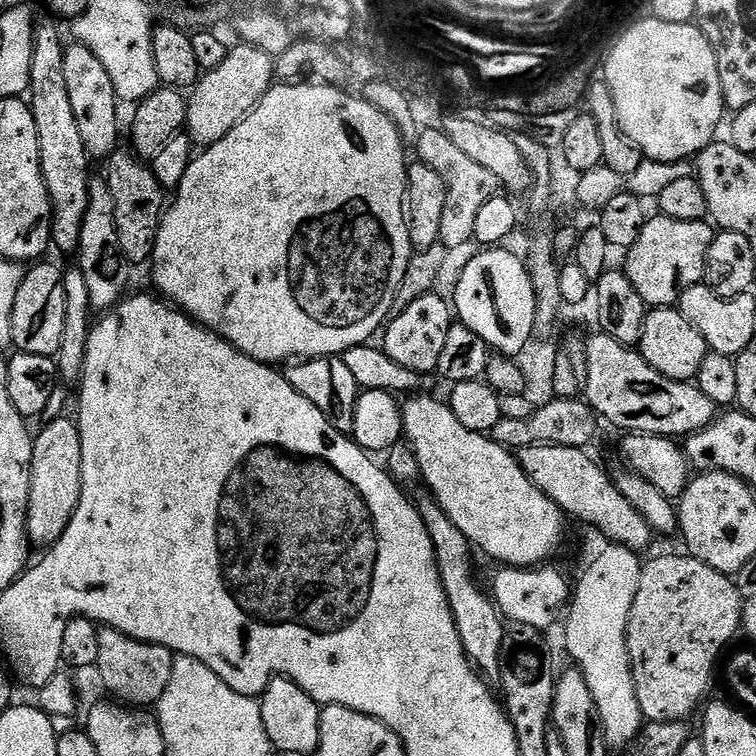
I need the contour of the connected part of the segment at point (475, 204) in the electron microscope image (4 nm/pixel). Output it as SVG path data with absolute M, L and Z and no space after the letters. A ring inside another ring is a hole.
M426 127L419 133L414 145L414 151L417 152L419 163L430 166L430 170L446 182L446 207L442 213L442 234L440 243L449 250L455 248L464 248L467 244L473 243L474 225L476 215L482 211L482 205L490 202L501 191L498 178L486 170L479 162L473 162L462 149L450 138L446 138L443 127Z

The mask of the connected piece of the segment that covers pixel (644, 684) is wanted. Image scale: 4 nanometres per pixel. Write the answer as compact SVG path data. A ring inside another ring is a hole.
M687 554L656 556L643 561L638 594L634 594L634 606L628 619L628 653L634 674L634 694L638 694L638 706L645 721L653 724L684 722L696 707L701 707L700 699L712 684L712 671L720 651L741 631L741 614L740 591L729 573L714 570Z

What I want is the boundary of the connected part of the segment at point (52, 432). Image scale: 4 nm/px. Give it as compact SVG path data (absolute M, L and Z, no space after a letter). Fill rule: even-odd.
M57 418L43 425L45 428L35 433L32 441L32 481L30 482L30 498L28 499L28 538L33 545L51 546L62 538L74 510L78 506L78 498L82 494L82 438L77 421Z

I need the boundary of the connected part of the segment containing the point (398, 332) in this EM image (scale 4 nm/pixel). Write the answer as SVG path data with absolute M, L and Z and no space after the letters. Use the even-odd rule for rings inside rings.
M429 294L410 302L410 306L406 306L406 310L396 312L383 329L384 353L407 370L425 374L435 373L438 358L442 354L446 338L450 335L454 323L453 309L445 297L444 301L442 297L436 295Z

